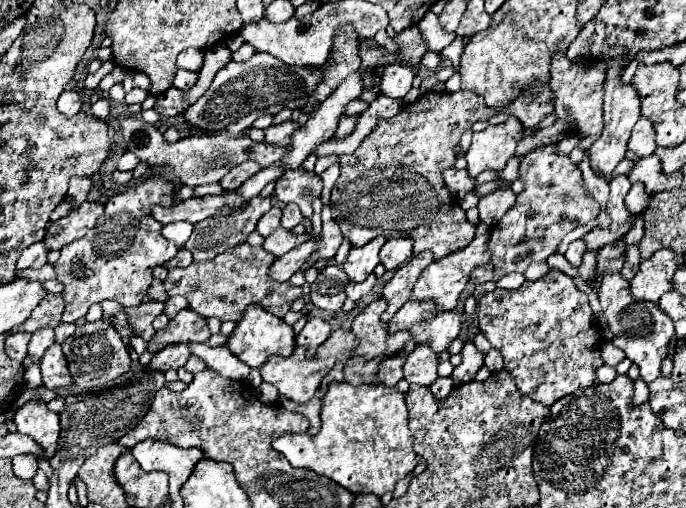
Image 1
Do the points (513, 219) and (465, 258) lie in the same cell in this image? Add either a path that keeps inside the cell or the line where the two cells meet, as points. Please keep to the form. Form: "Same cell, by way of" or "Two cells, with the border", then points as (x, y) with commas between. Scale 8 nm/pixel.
Two cells, with the border (469, 282), (471, 272), (476, 267), (481, 267), (482, 265), (485, 265), (491, 259), (490, 252), (488, 251), (486, 245), (489, 239), (491, 226)

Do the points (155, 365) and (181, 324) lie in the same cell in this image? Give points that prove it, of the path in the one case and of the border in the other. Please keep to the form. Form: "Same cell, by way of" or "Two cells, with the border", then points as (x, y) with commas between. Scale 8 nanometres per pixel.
Two cells, with the border (153, 352), (161, 351), (162, 349), (164, 349), (164, 347), (170, 346), (171, 344), (188, 344)

